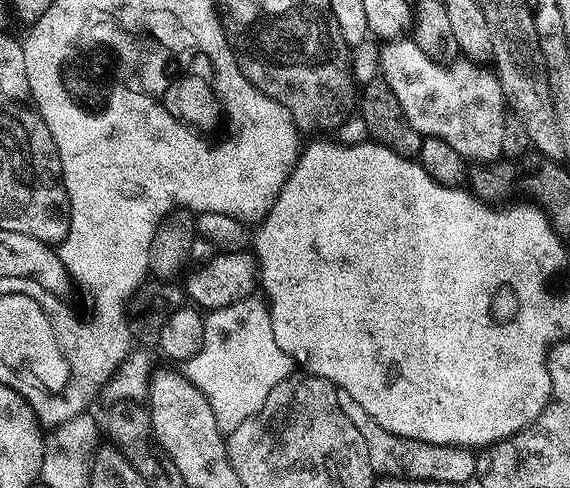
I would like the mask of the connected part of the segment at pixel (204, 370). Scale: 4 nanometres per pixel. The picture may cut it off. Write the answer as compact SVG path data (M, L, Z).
M245 302L222 307L205 316L204 345L197 358L183 364L182 373L204 395L216 419L218 430L229 433L264 405L268 393L294 370L293 359L276 345L270 308L265 302L246 307Z

